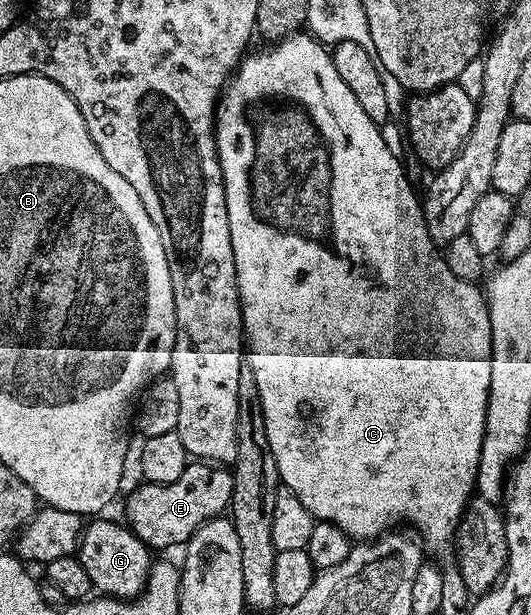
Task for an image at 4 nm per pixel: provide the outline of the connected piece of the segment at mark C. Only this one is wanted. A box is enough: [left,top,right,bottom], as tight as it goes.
[214,32,492,551]

